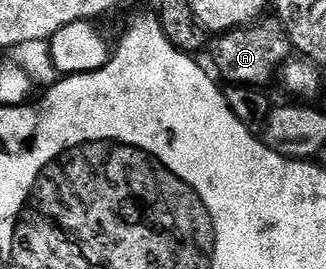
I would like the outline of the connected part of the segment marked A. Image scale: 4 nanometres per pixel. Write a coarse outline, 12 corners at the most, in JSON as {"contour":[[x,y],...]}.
{"contour":[[283,22],[216,34],[220,80],[260,89],[293,55]]}

